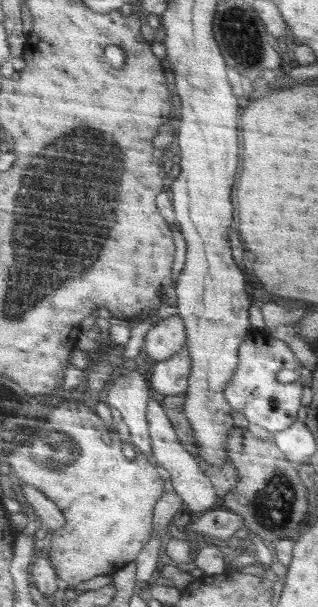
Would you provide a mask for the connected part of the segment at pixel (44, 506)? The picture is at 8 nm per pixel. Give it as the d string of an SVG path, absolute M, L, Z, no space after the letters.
M24 484L23 487L24 496L39 514L40 524L45 526L49 533L67 525L67 516L56 501L51 501L49 496L33 485Z

